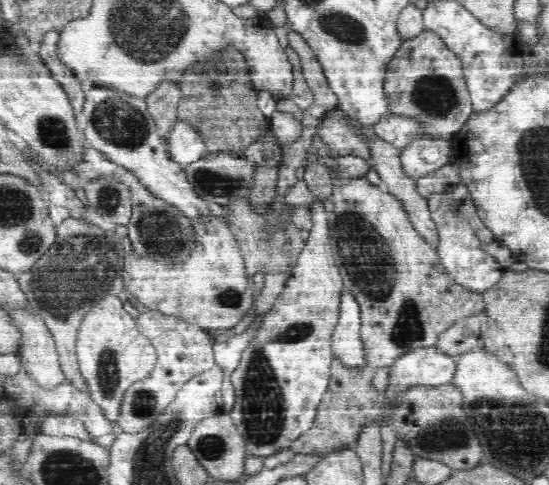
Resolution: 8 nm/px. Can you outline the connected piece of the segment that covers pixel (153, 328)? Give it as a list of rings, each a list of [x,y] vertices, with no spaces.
[[[147,309],[137,316],[138,329],[146,335],[154,348],[156,362],[153,370],[141,380],[127,387],[119,405],[116,424],[121,431],[139,432],[157,420],[177,392],[191,378],[210,370],[214,364],[214,339],[199,325],[176,314],[165,314],[159,309]]]

